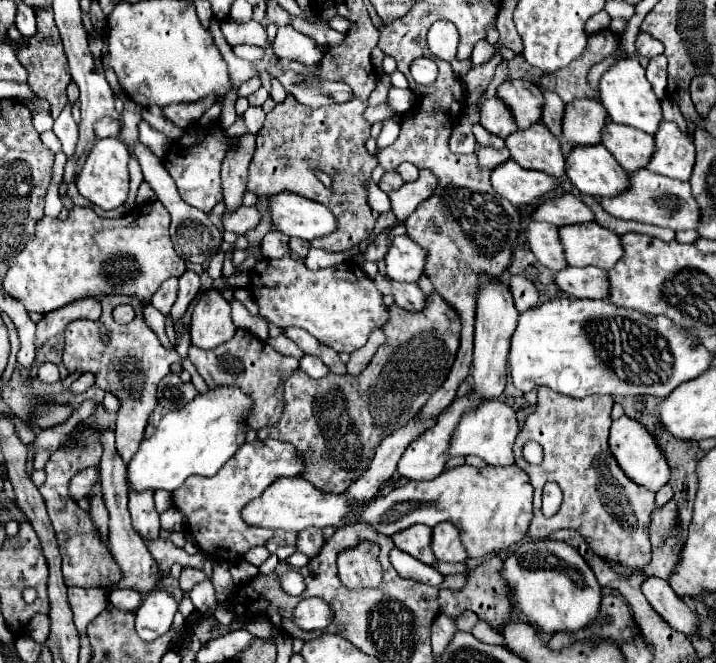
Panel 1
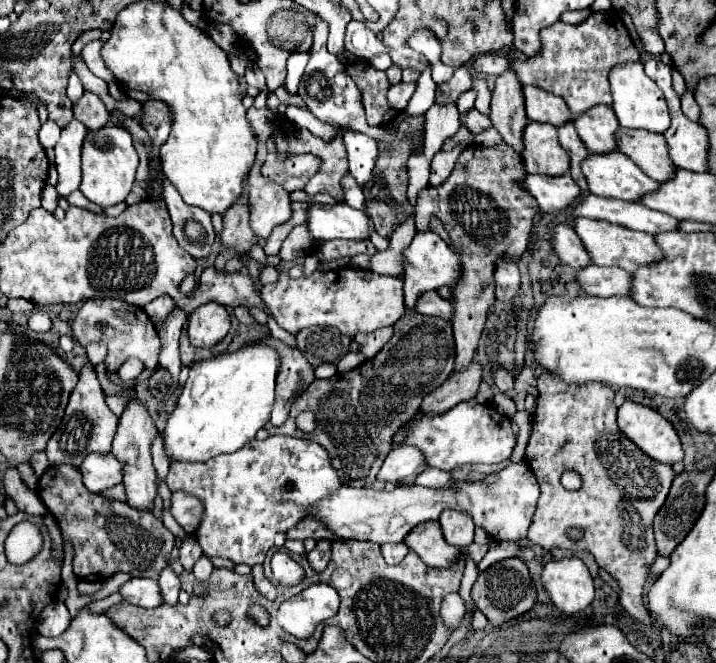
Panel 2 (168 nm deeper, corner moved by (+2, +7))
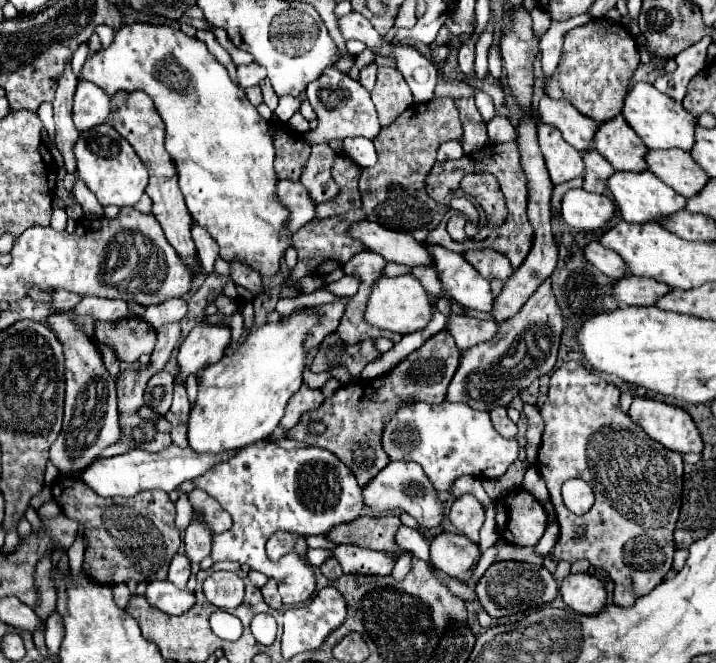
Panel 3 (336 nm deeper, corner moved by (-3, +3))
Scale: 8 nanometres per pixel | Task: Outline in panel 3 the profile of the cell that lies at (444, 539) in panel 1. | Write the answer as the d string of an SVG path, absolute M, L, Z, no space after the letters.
M466 494L462 498L456 498L448 516L460 534L468 536L472 542L478 542L478 532L484 524L484 510L474 496Z

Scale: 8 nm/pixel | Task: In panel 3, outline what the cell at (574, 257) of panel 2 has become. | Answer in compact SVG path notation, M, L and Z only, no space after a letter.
M598 242L586 244L584 256L586 256L586 262L590 262L590 264L592 264L594 268L598 268L602 274L606 274L606 276L610 276L610 278L614 278L614 280L626 276L626 272L628 272L626 264L622 264L622 258L620 258L616 252L600 246Z

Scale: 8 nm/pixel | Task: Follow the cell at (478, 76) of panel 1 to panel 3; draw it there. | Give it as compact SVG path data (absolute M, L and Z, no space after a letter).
M494 116L488 122L488 138L492 144L500 144L500 142L512 142L516 136L514 126L510 124L508 118L504 116Z

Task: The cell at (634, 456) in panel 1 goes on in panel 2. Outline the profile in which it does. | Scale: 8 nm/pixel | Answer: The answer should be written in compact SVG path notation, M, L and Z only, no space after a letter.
M625 400L617 416L619 428L647 456L659 462L675 464L683 460L683 446L675 426L657 410Z

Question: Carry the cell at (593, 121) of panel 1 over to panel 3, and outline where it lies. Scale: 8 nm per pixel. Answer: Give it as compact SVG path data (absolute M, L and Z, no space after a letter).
M616 116L598 126L598 132L594 134L594 148L616 170L626 170L626 172L646 170L644 154L648 150L622 116Z

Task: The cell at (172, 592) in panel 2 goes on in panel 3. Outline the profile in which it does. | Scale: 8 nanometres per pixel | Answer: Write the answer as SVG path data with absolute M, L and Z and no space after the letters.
M176 554L174 560L170 562L170 570L168 570L168 580L176 586L176 588L184 588L186 582L190 578L190 560L186 556Z

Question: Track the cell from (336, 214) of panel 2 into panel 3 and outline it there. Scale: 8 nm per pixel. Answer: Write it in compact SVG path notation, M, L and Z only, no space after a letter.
M370 220L354 224L354 228L350 228L350 236L354 236L354 240L362 240L368 250L384 256L386 260L406 266L432 264L432 256L426 252L424 244L402 232L390 232L388 228L382 228Z

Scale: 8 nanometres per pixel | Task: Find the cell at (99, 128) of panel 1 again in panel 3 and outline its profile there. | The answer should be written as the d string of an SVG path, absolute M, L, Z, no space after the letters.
M80 82L74 94L74 124L78 130L88 132L90 128L96 128L98 124L106 122L110 118L112 104L110 96L102 92L96 84Z

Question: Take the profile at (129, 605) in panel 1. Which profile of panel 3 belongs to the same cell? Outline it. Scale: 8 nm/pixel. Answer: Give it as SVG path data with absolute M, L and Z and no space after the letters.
M168 580L148 582L144 596L146 600L150 600L150 604L154 604L154 608L166 614L182 614L194 604L194 592L190 592L188 588L178 590Z

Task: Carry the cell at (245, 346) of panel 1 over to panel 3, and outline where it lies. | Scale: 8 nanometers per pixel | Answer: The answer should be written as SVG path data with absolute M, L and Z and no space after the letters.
M302 384L302 388L288 400L286 412L284 412L282 420L280 420L280 426L286 428L286 430L296 426L304 412L318 408L322 402L324 402L324 394L322 394L320 388L310 388L306 384Z

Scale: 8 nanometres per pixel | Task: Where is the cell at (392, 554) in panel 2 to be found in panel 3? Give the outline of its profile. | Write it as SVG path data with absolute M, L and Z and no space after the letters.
M336 546L332 548L334 558L342 564L346 574L392 574L396 556L390 552L374 552L358 546Z

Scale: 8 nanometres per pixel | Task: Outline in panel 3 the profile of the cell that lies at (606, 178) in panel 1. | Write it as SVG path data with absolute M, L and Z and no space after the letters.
M650 170L644 172L614 172L610 176L610 180L606 182L606 190L610 192L614 204L618 206L622 218L626 222L652 222L658 216L666 216L666 214L674 214L678 210L684 208L686 198L680 196L678 192L674 192L672 188L668 188L662 180L658 180L654 174L650 174Z

